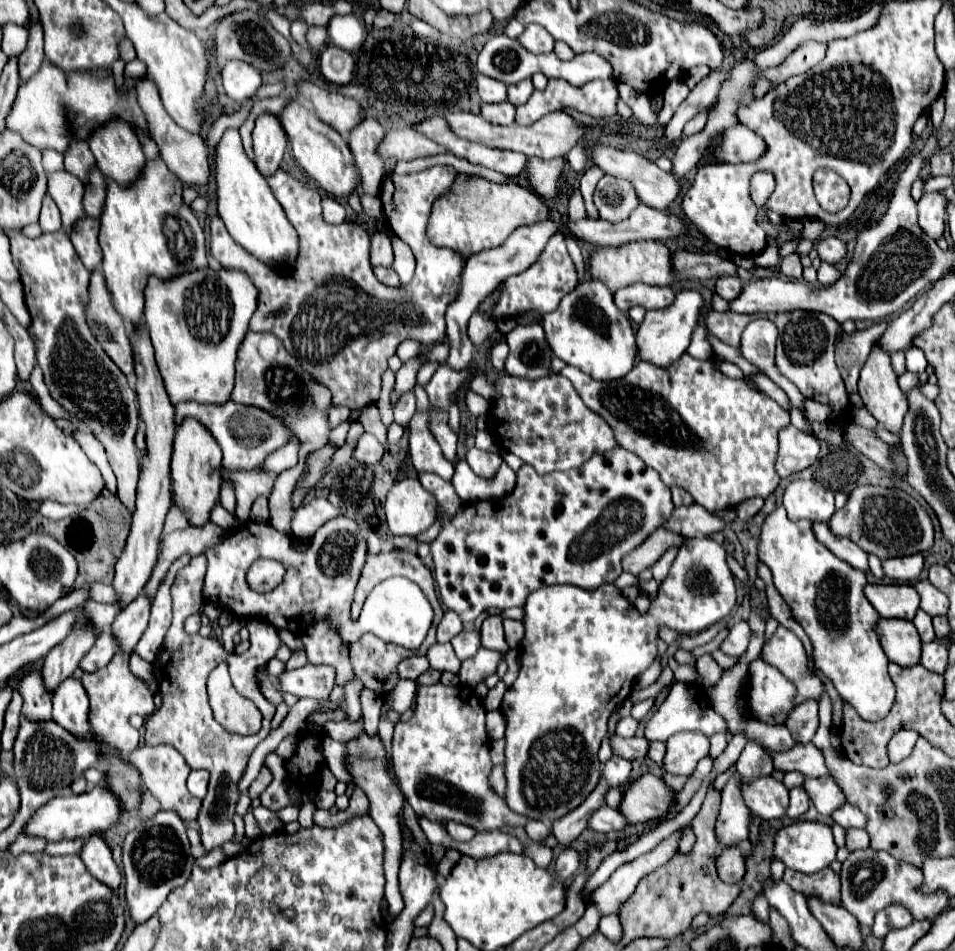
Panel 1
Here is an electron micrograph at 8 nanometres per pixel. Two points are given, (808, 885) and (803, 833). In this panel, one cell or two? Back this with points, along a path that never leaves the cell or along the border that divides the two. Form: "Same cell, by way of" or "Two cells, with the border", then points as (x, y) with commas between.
Two cells, with the border (787, 867), (809, 875), (830, 867)

